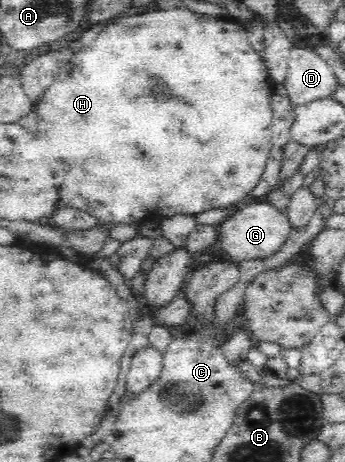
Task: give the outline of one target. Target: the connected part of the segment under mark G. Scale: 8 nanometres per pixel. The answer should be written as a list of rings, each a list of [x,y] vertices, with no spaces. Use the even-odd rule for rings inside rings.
[[[254,200],[240,206],[216,226],[217,240],[220,241],[222,250],[234,261],[265,259],[273,256],[293,230],[285,213],[267,200]]]

